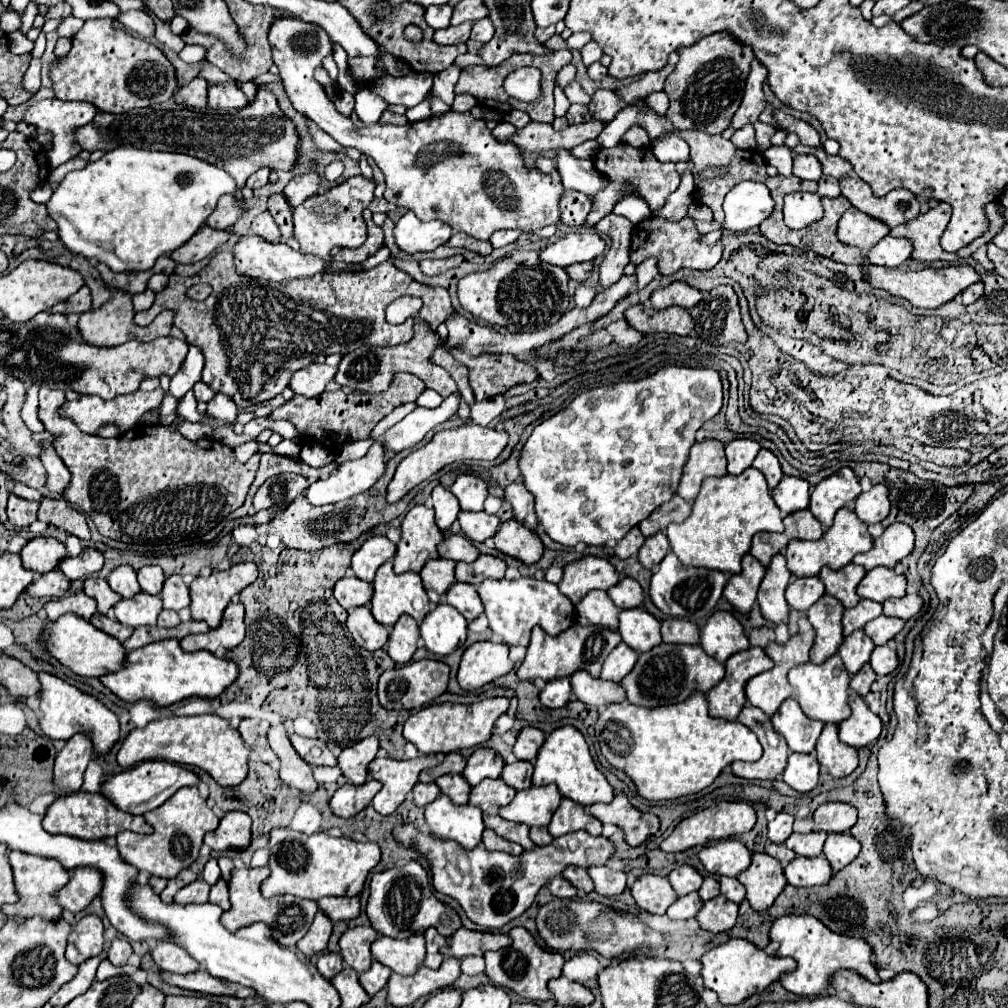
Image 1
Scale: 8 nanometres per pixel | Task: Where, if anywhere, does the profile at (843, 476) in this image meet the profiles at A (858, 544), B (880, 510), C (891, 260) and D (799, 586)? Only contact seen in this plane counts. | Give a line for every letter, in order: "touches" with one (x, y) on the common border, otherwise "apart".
A: touches (835, 514)
B: touches (856, 497)
C: apart
D: apart

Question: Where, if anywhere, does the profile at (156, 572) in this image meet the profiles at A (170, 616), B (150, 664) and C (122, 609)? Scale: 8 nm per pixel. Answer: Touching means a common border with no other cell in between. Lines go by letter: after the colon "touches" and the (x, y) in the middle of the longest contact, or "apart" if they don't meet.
A: apart
B: apart
C: touches (149, 593)

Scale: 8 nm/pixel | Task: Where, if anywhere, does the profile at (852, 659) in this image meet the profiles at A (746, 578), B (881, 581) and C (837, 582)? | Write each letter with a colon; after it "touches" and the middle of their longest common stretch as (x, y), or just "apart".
A: apart
B: apart
C: apart

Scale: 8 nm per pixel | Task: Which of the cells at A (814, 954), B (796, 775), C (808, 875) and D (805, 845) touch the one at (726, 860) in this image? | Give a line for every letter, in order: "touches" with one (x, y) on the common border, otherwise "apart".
A: apart
B: apart
C: apart
D: apart

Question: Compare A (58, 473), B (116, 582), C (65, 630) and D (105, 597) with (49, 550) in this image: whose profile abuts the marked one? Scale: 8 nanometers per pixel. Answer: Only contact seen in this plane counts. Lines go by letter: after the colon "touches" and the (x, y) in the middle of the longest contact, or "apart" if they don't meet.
A: apart
B: apart
C: apart
D: apart

